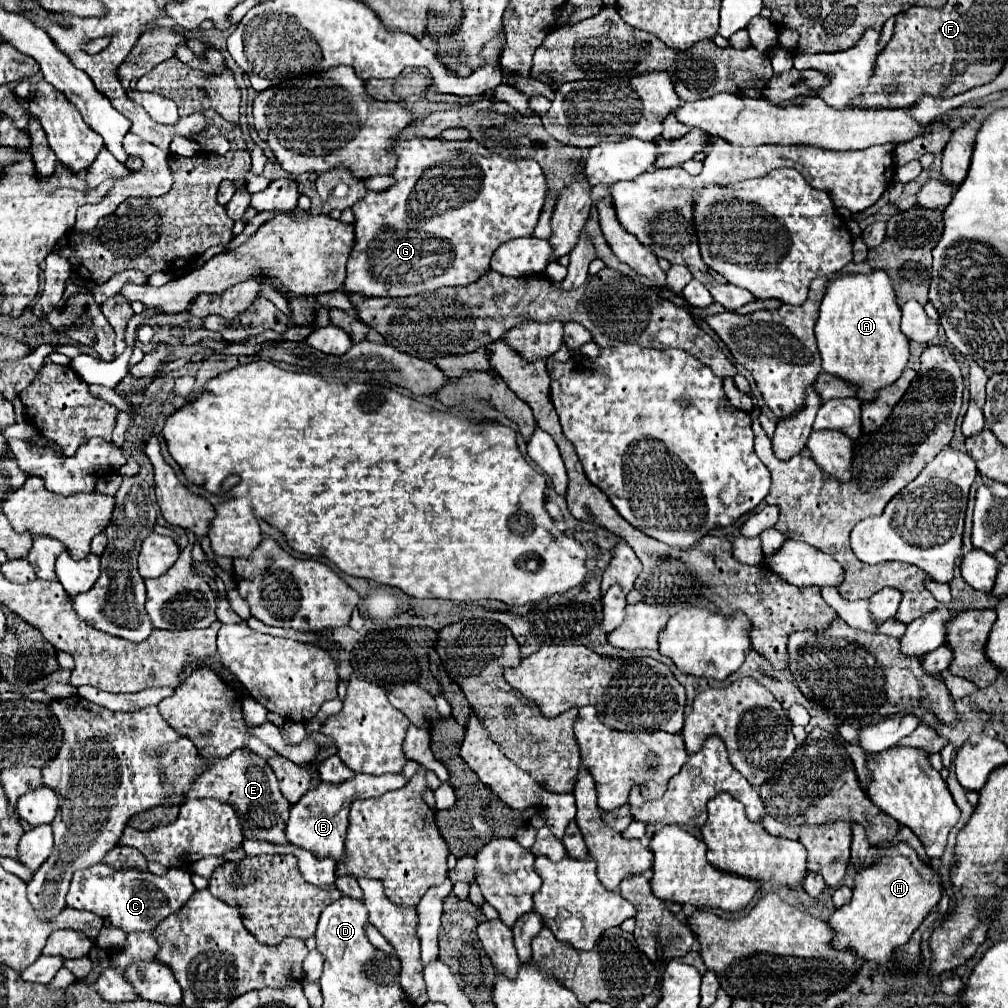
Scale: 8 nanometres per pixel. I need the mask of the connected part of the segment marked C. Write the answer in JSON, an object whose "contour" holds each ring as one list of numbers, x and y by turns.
{"contour":[[96,863,88,869,74,873,70,891,66,895,68,907,92,911,100,917,108,917,112,925,128,931,152,931,168,915,176,913,194,893,190,873,180,867,168,869,164,875,154,875,142,869,114,869,106,863]]}

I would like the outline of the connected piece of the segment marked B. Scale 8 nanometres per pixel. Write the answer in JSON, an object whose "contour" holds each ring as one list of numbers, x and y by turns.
{"contour":[[356,773,350,781,344,781,340,785,322,781,316,789,310,789,306,795,300,797,298,803,292,805,288,827,286,827,288,841,292,845,312,851,316,857,330,857,336,863,342,863,346,857,346,829,348,829,348,813,350,813,352,801,378,797,378,795,384,795,386,791,400,789,402,785,406,785,406,779,394,773,378,775,378,777]]}

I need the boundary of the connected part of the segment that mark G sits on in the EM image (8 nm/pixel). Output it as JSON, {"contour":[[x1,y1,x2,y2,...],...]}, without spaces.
{"contour":[[442,137,434,139,402,139,392,147,392,153,396,155,396,169,392,177,396,179,392,187,386,191,366,191,366,195,352,205,354,213,354,229,356,229,356,243,354,249,348,257,348,275,342,285,344,291,348,293,360,293,364,297,410,297,410,295,422,295,440,287,448,285,468,285,474,283,480,275,484,275,490,269,490,259,494,251,516,237,530,237,534,233,534,227,538,223,542,205,544,205,544,195,546,195,546,175,538,161,534,159,512,159,512,157,502,157,484,145,480,145,474,139,468,141,446,141]]}

